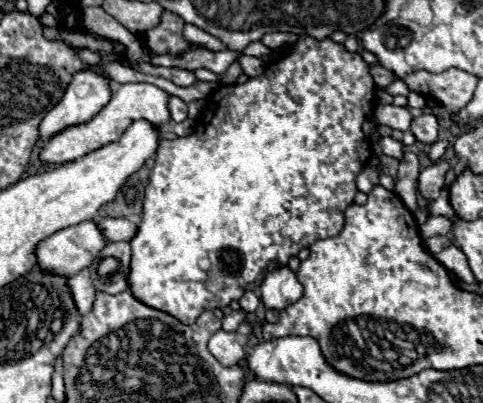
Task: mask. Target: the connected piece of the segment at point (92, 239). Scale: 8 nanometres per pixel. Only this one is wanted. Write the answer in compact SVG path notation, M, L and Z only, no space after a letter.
M84 221L84 223L72 225L72 227L60 229L36 247L38 267L44 269L44 271L50 271L50 273L66 275L66 277L74 275L74 273L82 271L84 267L90 267L90 263L100 257L100 249L104 249L106 243L108 243L106 237L100 233L100 229L94 221Z

